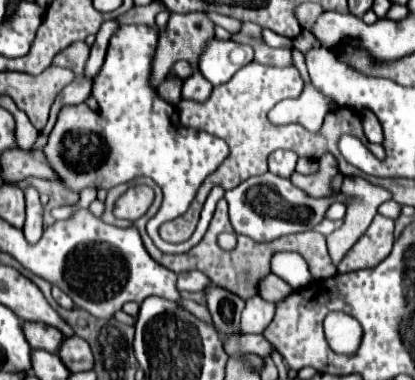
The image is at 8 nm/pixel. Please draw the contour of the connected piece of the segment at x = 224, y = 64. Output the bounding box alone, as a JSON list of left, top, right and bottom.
[198,37,254,85]

